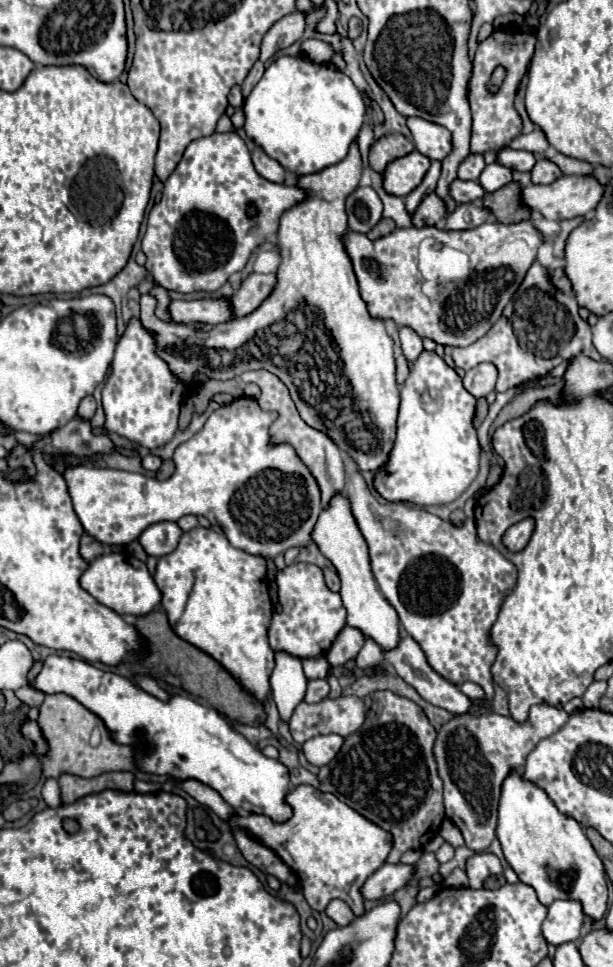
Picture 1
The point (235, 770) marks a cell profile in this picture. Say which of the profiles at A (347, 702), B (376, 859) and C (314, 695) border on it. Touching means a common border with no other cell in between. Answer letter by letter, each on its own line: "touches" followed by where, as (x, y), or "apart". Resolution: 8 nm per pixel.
A: apart
B: touches (270, 817)
C: apart

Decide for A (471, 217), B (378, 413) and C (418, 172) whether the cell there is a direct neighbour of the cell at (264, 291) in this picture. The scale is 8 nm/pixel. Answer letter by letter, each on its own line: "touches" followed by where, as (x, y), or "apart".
A: apart
B: touches (262, 301)
C: apart

